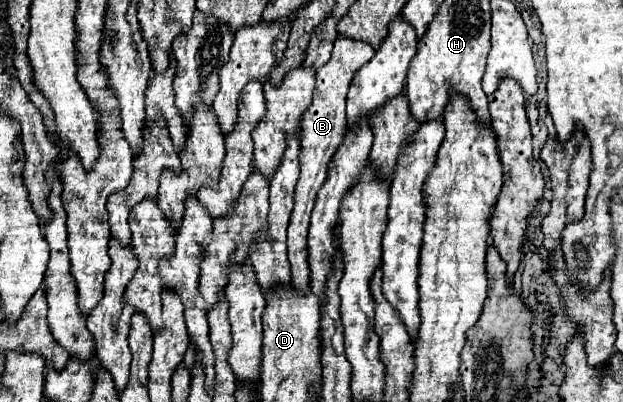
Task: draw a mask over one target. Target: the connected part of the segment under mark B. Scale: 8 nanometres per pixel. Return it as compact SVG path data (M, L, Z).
M337 35L335 47L331 51L331 59L317 69L315 75L315 93L309 109L301 115L301 125L299 125L299 141L301 141L301 151L299 151L299 163L301 163L301 175L295 187L295 205L291 211L291 221L289 221L289 233L287 233L287 245L289 245L289 263L291 263L291 275L293 275L293 285L299 291L309 289L309 263L307 263L307 249L305 249L305 233L309 229L309 217L311 209L315 205L317 189L323 185L327 177L327 167L341 145L345 131L347 131L347 119L345 119L345 97L353 79L353 73L357 67L365 65L373 57L375 49L365 43L357 41L351 37Z

